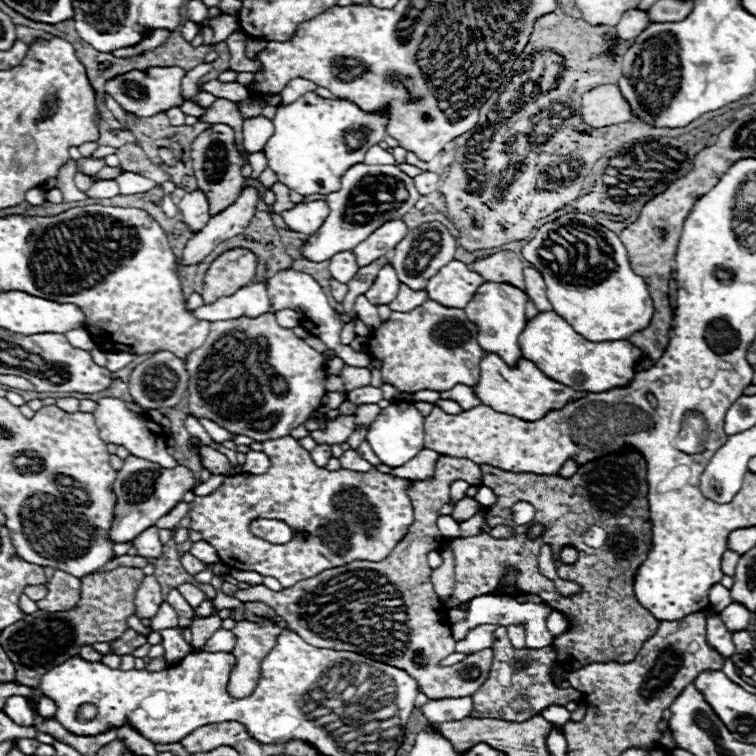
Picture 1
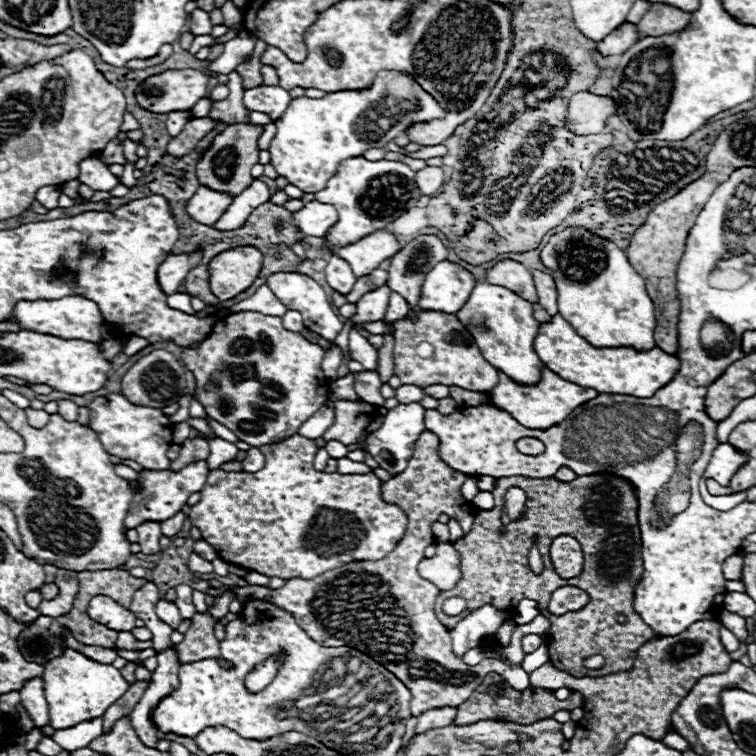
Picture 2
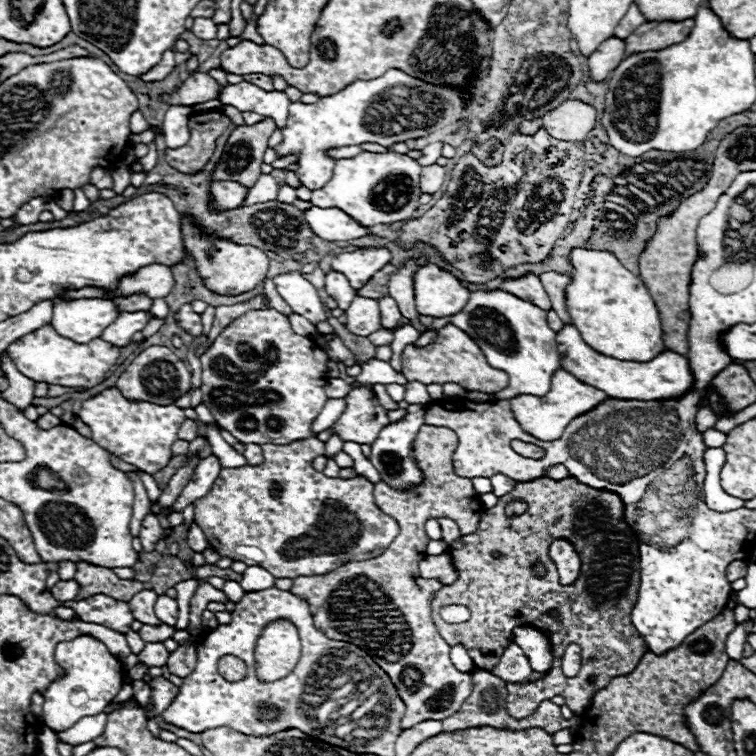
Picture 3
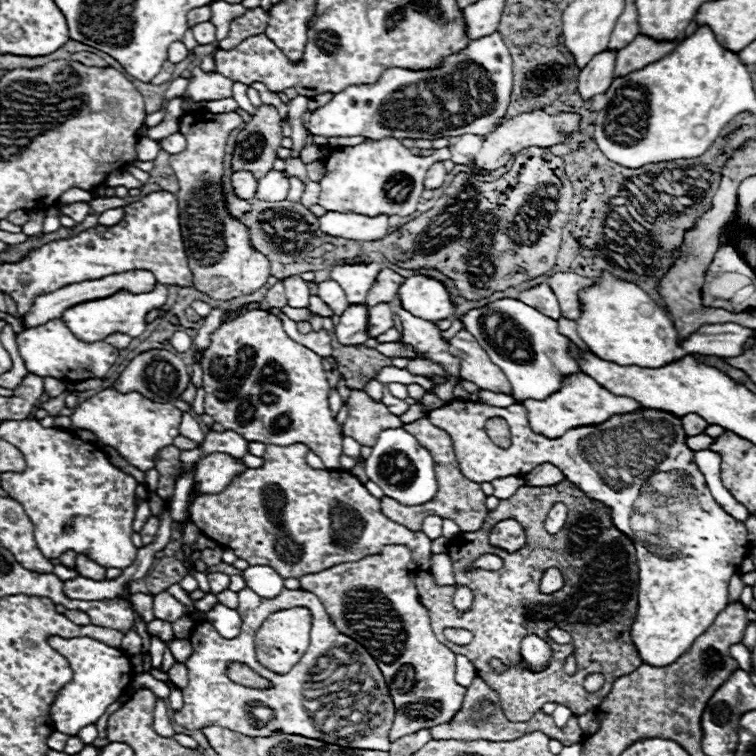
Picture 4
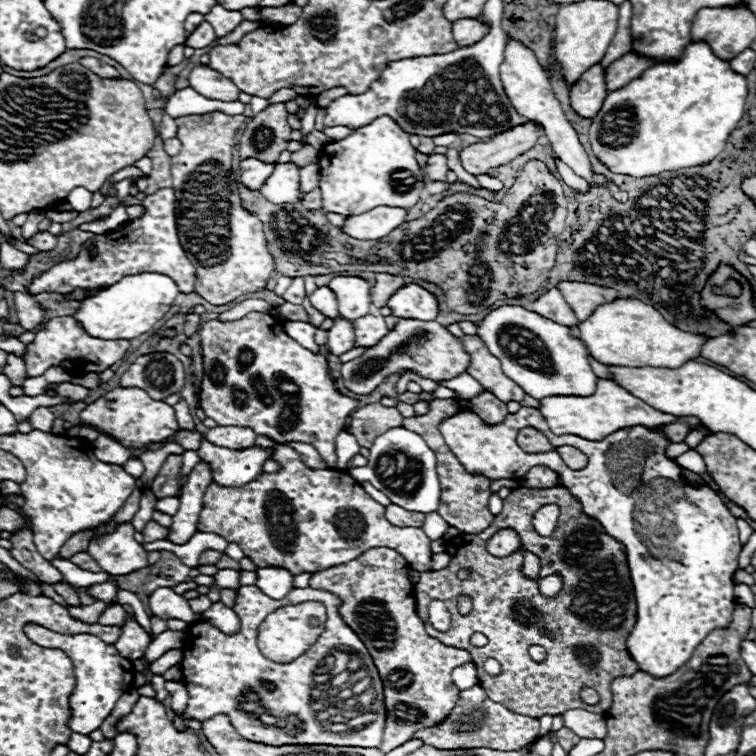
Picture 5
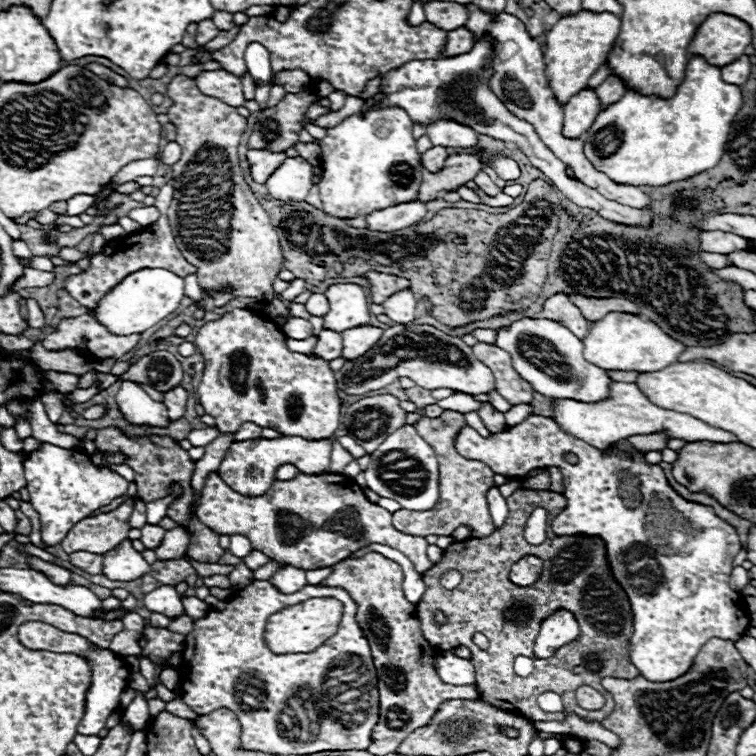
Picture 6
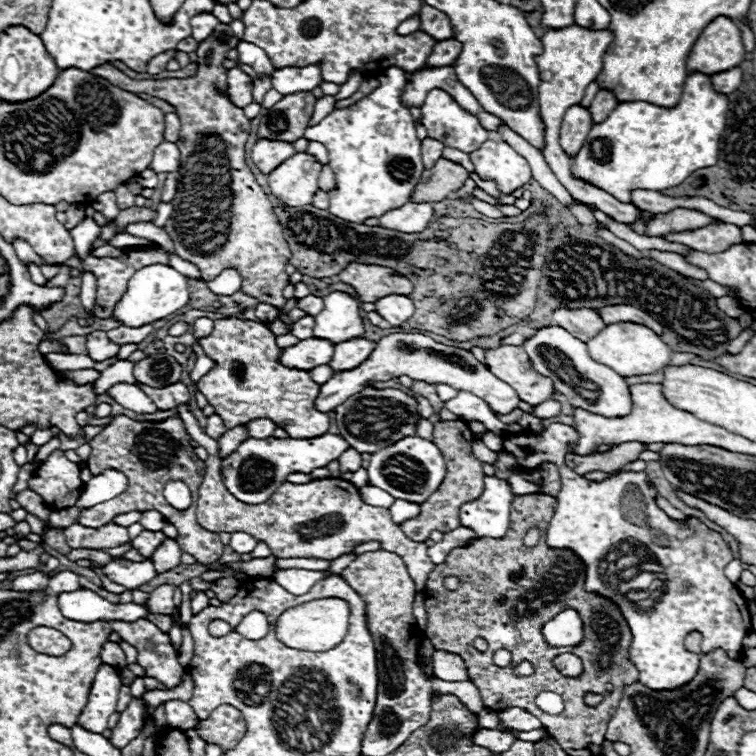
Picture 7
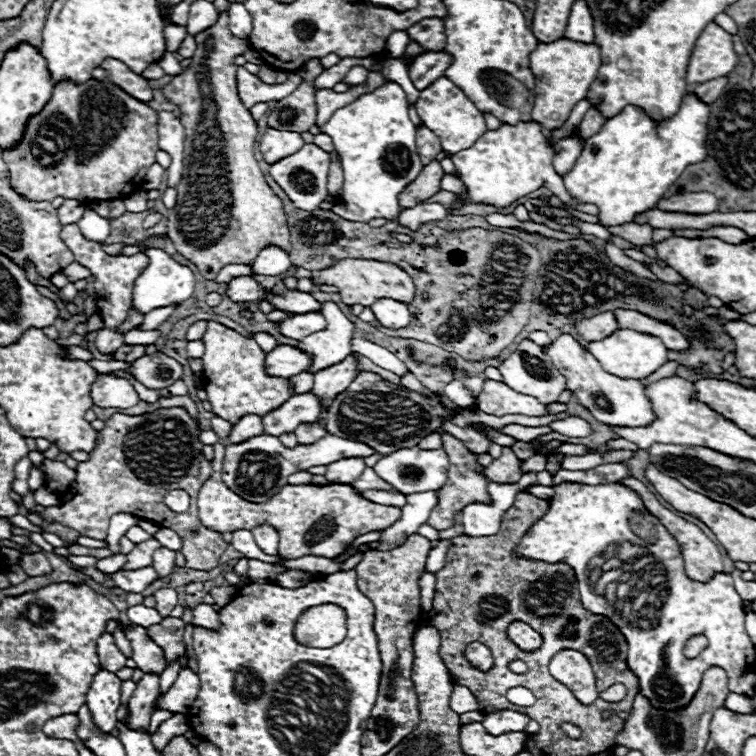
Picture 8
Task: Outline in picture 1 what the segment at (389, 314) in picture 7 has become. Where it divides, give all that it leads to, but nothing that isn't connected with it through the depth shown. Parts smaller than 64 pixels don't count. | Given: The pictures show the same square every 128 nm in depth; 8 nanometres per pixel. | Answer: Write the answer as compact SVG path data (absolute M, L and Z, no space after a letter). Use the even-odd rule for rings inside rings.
M452 260L428 280L428 298L446 308L464 308L484 278L472 272L464 262Z

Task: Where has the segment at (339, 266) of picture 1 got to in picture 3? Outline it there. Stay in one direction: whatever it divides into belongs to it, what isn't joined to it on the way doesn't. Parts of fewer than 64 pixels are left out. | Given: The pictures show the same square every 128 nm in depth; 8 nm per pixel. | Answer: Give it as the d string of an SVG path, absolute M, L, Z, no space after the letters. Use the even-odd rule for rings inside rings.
M332 270L326 274L326 292L328 292L328 296L332 296L338 302L340 310L346 310L348 304L356 296L356 292L348 284L346 276L340 274L340 272L332 272Z

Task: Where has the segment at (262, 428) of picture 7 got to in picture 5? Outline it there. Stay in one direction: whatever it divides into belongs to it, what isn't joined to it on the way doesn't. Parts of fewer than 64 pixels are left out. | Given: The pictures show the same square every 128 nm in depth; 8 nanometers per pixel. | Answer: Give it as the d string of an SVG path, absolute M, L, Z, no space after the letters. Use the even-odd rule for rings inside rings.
M210 428L206 432L206 440L216 444L216 446L226 446L226 448L248 448L256 442L256 434L250 428Z

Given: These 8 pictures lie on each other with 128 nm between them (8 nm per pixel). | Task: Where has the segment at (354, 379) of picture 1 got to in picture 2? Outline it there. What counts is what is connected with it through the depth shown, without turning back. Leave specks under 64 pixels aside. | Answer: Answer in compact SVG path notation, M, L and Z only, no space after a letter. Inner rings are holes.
M360 372L356 374L356 382L354 382L354 390L360 398L376 404L376 406L384 406L384 398L380 394L380 386L382 386L382 380L376 372Z

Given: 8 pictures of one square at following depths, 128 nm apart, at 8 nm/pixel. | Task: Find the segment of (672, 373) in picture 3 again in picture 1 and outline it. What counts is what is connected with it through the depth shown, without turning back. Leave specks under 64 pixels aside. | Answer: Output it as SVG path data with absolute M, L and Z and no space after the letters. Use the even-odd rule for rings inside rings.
M540 312L532 318L520 334L520 348L524 358L532 360L552 380L568 384L576 390L606 392L612 388L626 388L636 376L634 366L644 360L644 352L632 346L628 340L614 342L590 342L556 312Z

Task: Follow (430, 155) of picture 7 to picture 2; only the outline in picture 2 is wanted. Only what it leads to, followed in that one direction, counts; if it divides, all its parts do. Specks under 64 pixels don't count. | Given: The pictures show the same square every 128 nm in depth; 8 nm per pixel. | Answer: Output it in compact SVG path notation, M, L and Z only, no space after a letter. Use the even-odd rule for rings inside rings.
M426 166L416 172L416 184L418 184L420 192L426 196L436 194L444 182L446 182L446 176L444 176L442 168L438 168L438 166Z

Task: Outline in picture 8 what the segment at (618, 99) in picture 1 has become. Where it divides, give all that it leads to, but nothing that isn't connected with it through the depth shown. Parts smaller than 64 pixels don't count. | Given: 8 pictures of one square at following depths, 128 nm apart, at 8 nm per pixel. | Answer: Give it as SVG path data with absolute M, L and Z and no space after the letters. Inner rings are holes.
M432 160L426 164L416 180L408 184L400 194L398 194L398 204L402 208L414 208L416 204L428 200L432 194L440 190L440 178L444 176L444 170L440 168L438 160Z

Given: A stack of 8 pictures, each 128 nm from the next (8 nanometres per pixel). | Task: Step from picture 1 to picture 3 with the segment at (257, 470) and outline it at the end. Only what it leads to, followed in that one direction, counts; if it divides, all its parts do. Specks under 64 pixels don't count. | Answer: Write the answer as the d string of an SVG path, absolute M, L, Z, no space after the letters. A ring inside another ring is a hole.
M246 444L246 452L244 452L248 464L256 466L256 464L262 464L264 458L262 458L262 448L256 446L256 444Z

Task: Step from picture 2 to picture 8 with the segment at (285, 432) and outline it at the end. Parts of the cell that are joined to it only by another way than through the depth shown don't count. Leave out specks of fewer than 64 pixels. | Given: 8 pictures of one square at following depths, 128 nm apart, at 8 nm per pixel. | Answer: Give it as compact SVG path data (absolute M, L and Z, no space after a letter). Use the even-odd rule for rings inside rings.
M210 320L208 328L206 328L206 334L202 336L202 342L206 346L206 352L202 356L202 360L204 360L204 388L208 392L208 402L212 404L212 412L216 416L236 424L246 414L266 416L268 412L280 408L292 396L290 390L288 390L288 380L266 376L266 372L264 372L266 352L262 352L262 348L256 344L254 338L246 338L246 336L234 332L232 328L226 328L226 326ZM312 422L312 424L300 424L300 428L296 428L294 434L298 436L300 444L314 444L316 440L320 440L326 434L326 430L322 424Z

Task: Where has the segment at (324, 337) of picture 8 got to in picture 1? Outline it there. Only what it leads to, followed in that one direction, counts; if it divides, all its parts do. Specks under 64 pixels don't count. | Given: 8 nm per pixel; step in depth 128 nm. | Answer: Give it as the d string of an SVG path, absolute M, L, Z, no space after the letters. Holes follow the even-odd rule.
M390 220L388 224L382 224L368 240L360 242L356 248L352 248L352 254L356 256L356 264L360 268L372 264L374 260L382 258L388 250L392 250L404 236L408 234L408 228L402 220Z

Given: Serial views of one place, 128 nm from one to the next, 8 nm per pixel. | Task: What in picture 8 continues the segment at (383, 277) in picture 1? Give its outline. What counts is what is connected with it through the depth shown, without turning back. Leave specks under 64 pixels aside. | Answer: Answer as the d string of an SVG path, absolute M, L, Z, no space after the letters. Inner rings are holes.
M276 346L272 352L266 354L264 360L266 374L280 378L290 378L294 374L300 374L304 372L304 368L308 368L308 364L310 358L292 346Z

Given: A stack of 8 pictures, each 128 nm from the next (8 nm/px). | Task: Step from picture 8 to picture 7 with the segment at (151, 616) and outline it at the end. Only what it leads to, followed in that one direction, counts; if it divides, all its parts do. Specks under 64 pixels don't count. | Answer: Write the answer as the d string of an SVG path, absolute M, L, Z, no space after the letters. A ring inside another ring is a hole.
M76 590L76 592L62 592L58 596L58 606L64 616L70 620L124 620L136 622L138 618L148 616L148 608L140 604L110 604L92 590Z

